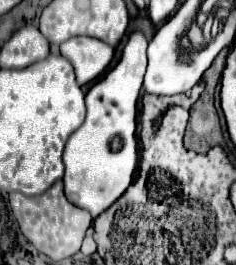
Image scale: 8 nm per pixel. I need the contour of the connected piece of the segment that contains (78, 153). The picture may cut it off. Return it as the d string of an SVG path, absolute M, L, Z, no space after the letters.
M131 99L131 107L115 117L85 117L83 125L71 133L65 145L65 195L67 199L91 213L91 217L101 215L109 209L123 191L131 185L133 173L139 163L139 147L135 137L135 115L137 99Z

